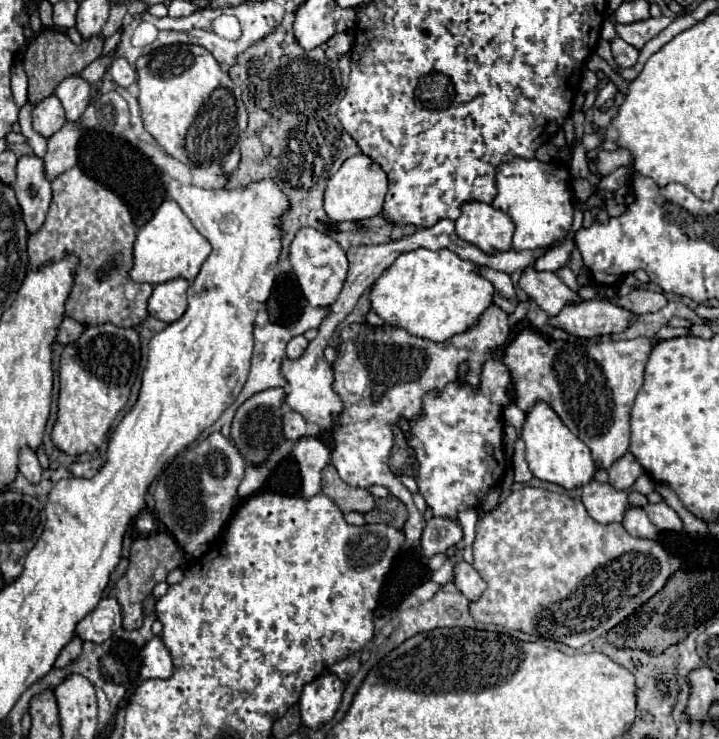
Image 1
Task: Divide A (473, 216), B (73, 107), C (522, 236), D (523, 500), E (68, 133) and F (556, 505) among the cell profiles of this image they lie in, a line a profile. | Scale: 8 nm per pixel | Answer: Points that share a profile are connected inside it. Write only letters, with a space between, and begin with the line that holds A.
A
B
C
D F
E

